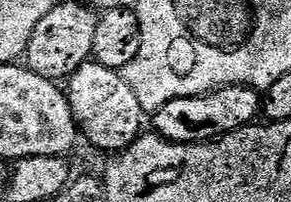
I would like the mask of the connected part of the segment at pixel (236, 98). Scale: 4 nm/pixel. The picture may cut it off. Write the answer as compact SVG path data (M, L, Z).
M236 84L214 87L209 91L177 97L159 104L158 114L155 115L152 125L153 132L172 142L182 143L187 140L189 133L202 133L207 129L210 133L227 135L258 121L257 117L262 113L262 97L257 88Z

